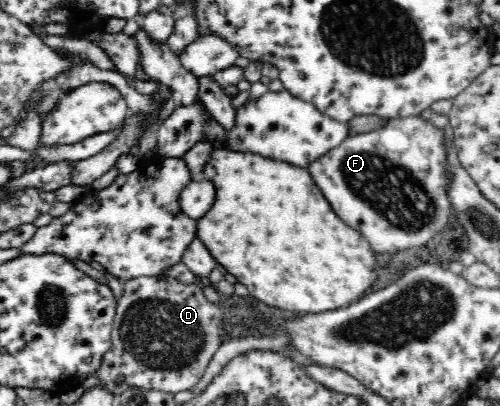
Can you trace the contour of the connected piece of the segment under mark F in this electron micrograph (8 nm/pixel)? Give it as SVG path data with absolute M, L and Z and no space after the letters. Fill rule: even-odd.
M422 116L387 118L377 130L351 134L306 169L338 217L360 231L378 253L426 245L453 216L448 197L448 154L442 129Z

